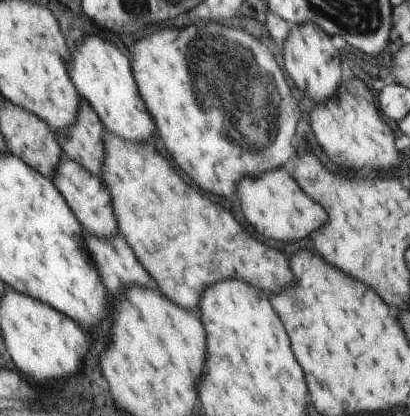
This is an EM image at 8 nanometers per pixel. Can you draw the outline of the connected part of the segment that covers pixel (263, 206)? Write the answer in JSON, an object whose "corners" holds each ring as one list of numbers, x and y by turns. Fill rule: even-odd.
{"corners":[[284,168,259,172,253,177,243,177,237,185,235,197,239,199,241,213,247,223,263,237,273,241,297,241,325,223,325,211,305,195,295,179],[239,195,239,197,237,197]]}

